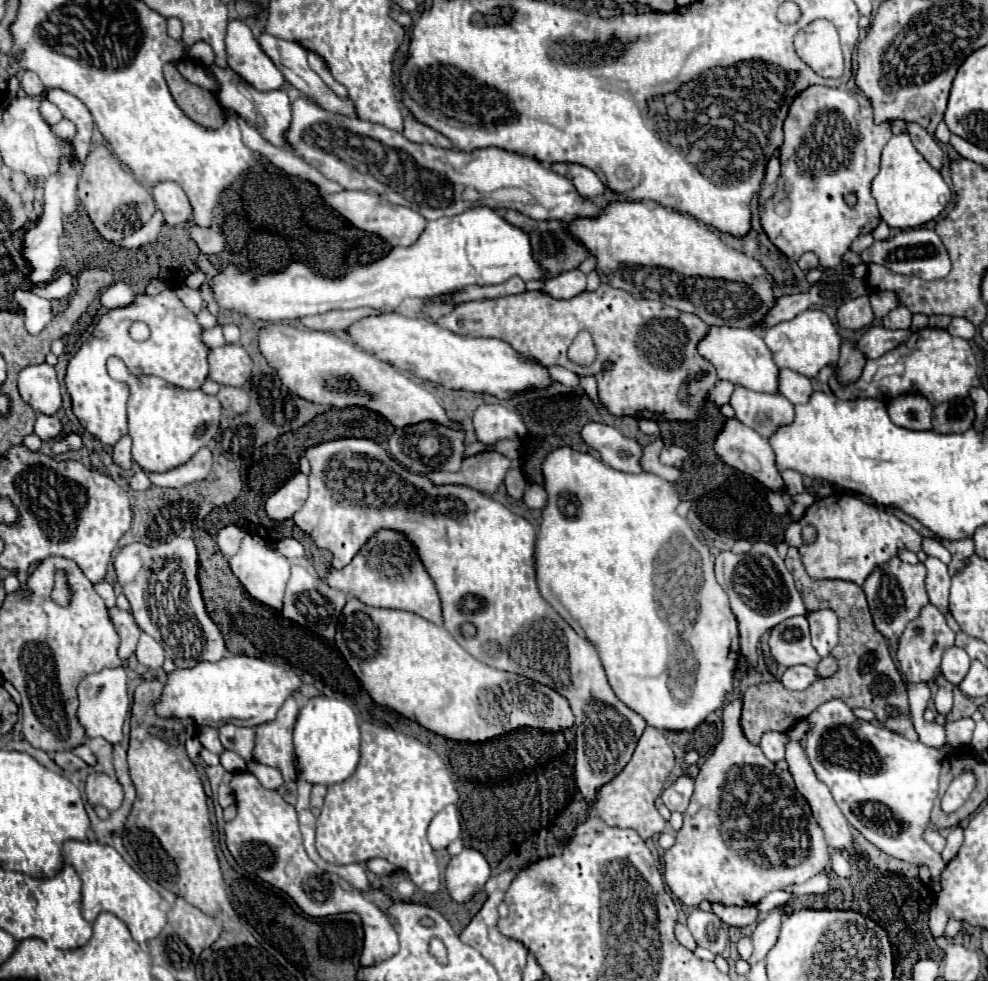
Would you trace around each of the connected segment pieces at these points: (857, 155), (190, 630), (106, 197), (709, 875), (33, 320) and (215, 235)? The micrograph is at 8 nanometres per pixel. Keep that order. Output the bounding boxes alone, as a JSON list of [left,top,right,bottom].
[[760,85,892,267],[114,537,226,667],[78,145,154,243],[664,699,828,907],[14,289,52,335],[190,221,226,255]]

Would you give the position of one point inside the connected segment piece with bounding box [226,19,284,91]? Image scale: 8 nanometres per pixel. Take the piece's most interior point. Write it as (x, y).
(245, 56)

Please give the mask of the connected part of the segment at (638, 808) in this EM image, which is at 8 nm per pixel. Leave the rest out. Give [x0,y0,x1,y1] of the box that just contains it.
[590,727,674,841]

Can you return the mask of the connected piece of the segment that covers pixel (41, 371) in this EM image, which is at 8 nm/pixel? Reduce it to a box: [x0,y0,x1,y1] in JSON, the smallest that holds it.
[18,363,62,415]

